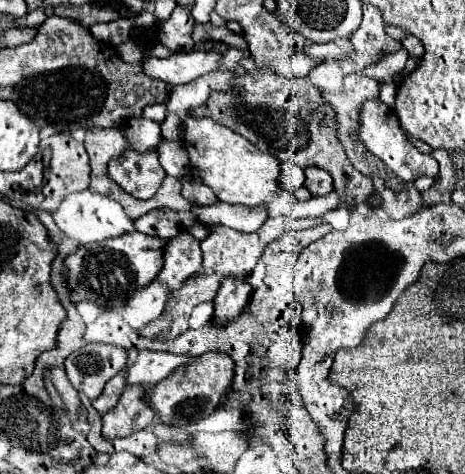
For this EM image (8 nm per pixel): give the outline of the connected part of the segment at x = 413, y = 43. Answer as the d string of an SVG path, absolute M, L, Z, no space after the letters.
M408 35L408 37L402 41L402 47L404 47L410 55L414 55L414 57L422 57L422 55L424 55L424 47L422 47L422 43L418 41L418 37Z

